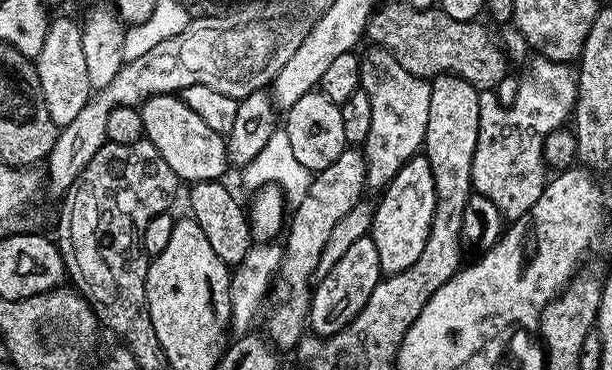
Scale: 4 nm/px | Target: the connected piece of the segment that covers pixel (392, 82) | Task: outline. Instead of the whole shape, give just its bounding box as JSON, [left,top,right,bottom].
[360,47,431,190]

